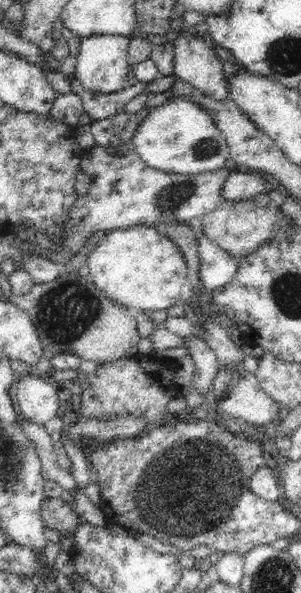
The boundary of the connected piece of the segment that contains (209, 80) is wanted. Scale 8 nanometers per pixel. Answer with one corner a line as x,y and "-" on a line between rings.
199,34
180,35
174,45
174,74
204,96
228,100
229,91
221,58
211,42

